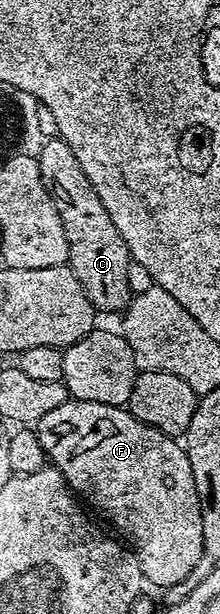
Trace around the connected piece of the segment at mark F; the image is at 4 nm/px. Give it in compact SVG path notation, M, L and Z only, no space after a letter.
M71 397L62 405L58 405L58 409L46 413L46 417L37 421L34 430L36 440L40 442L40 448L44 450L45 460L59 471L61 477L68 482L69 489L79 496L89 508L97 507L121 531L119 534L123 536L132 554L136 556L144 578L149 584L153 583L154 586L158 587L157 589L165 589L182 582L184 577L189 576L190 569L194 569L194 565L198 564L198 559L202 557L203 553L202 509L200 508L199 495L195 489L194 474L191 473L187 453L173 436L163 435L158 429L138 421L124 407L102 405L98 401L82 401Z

